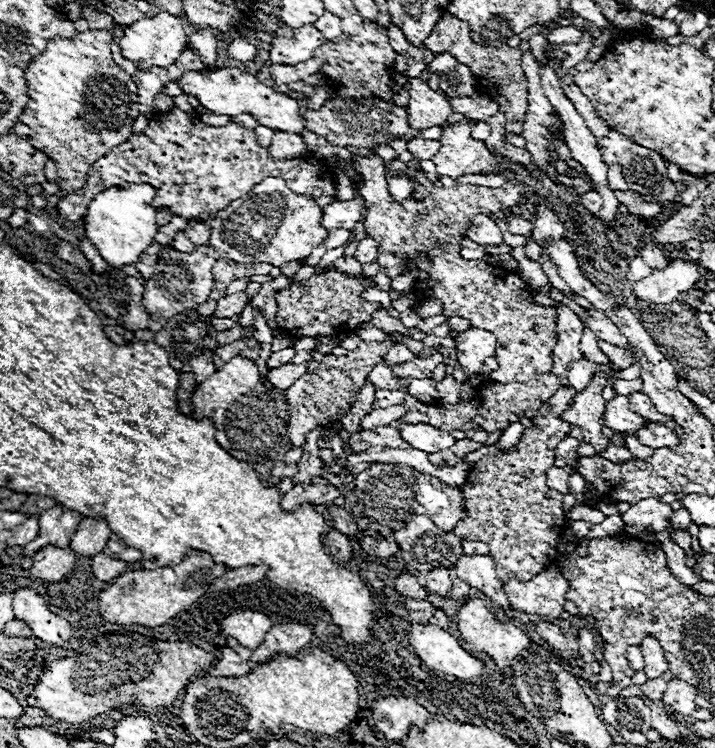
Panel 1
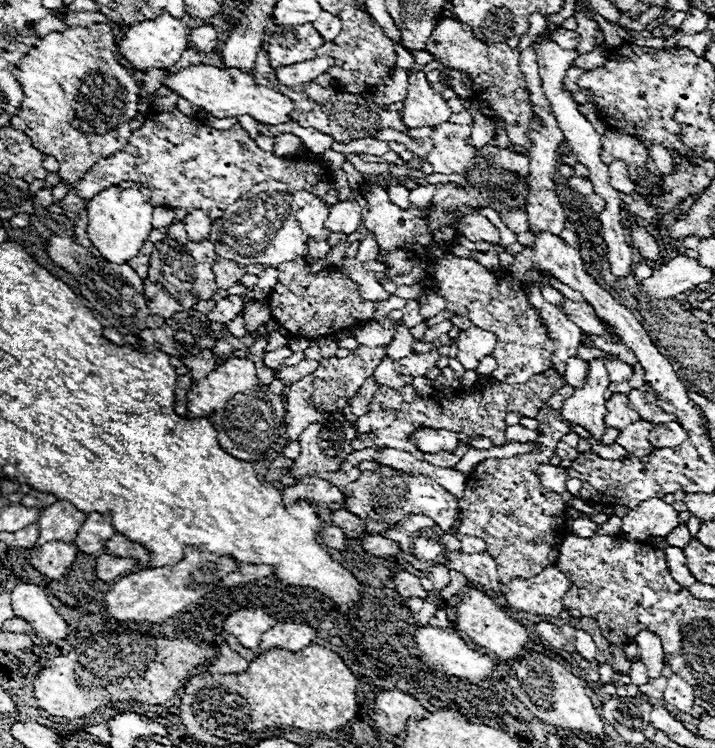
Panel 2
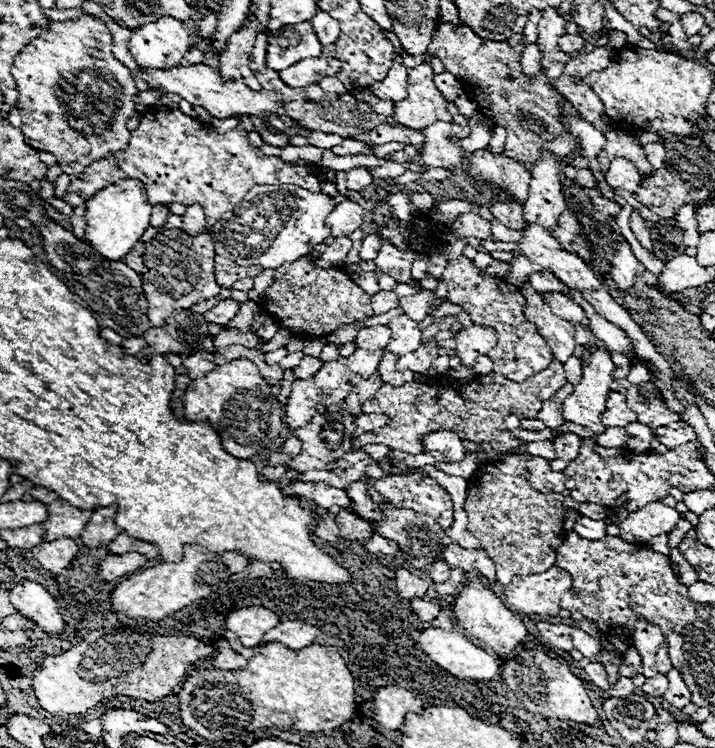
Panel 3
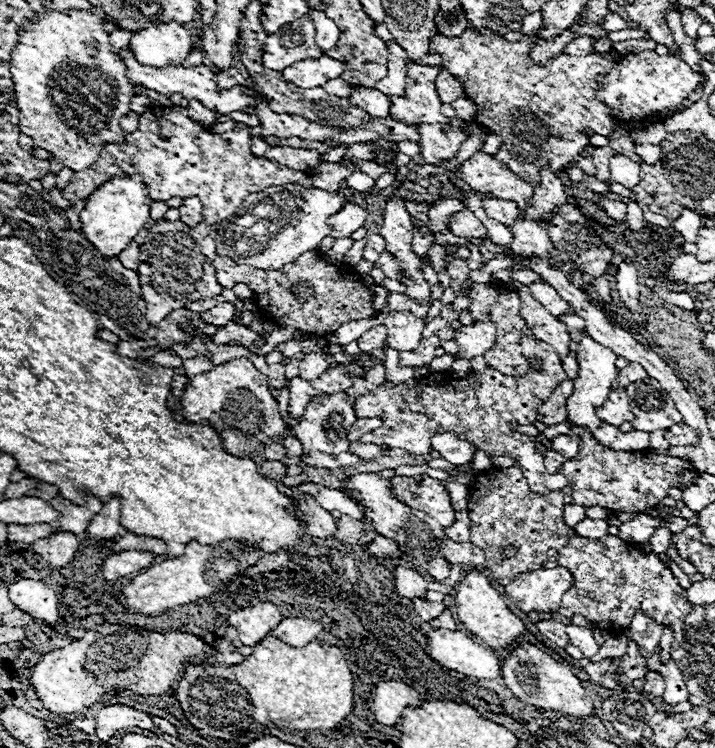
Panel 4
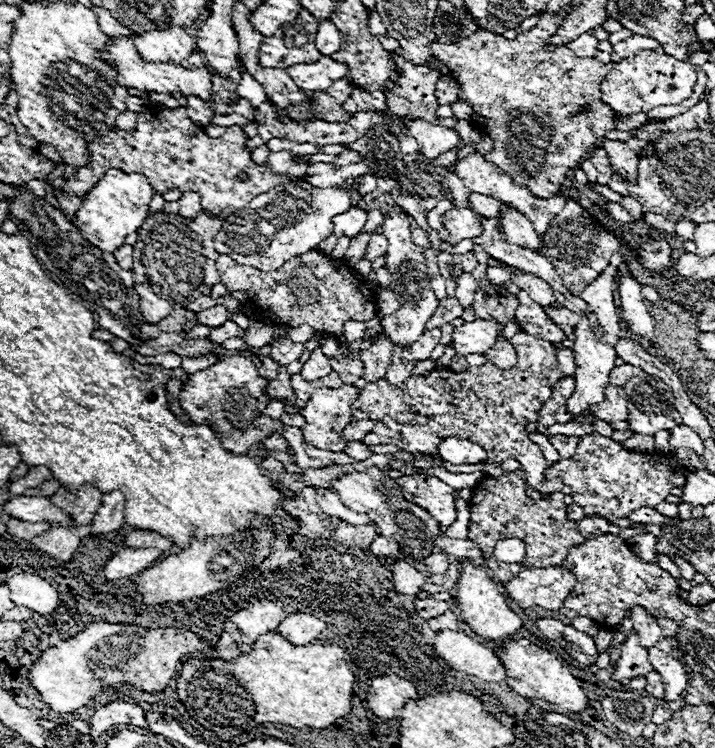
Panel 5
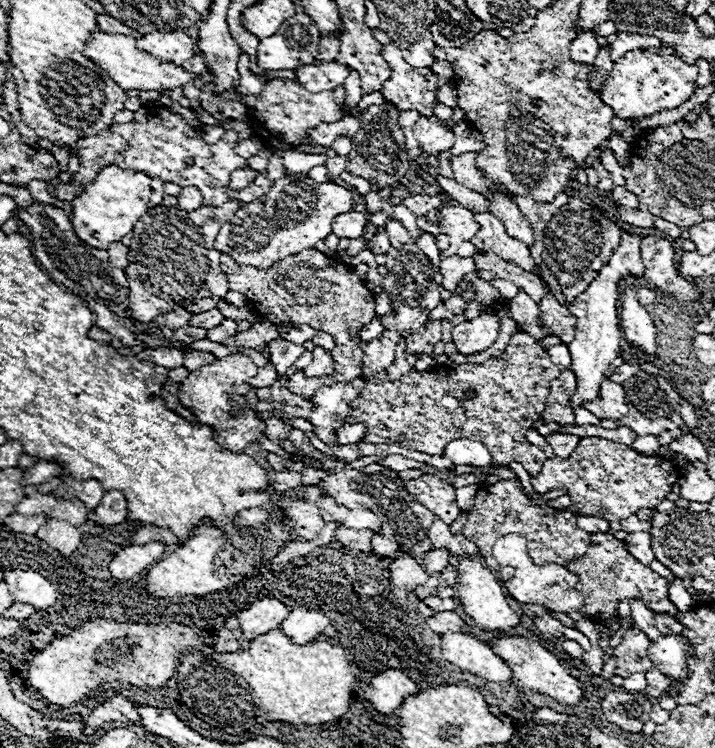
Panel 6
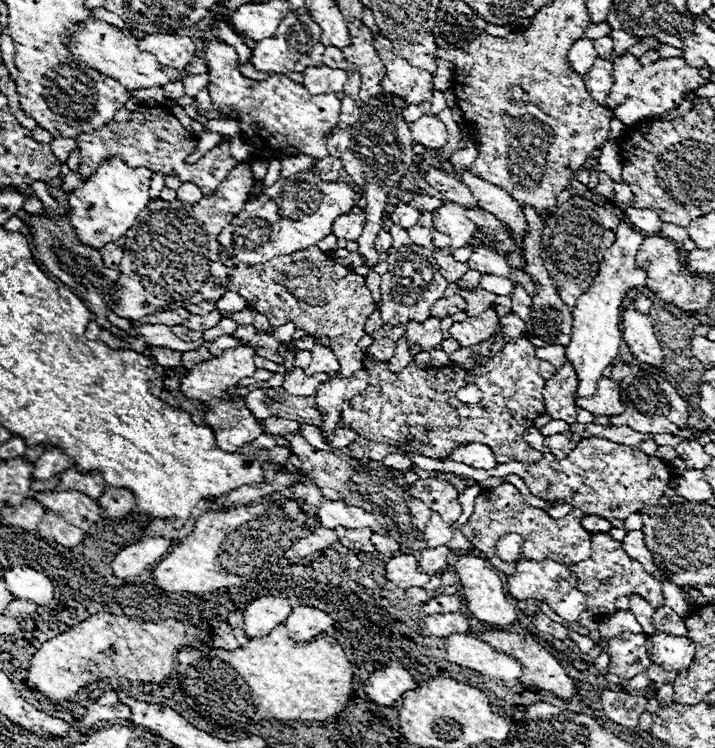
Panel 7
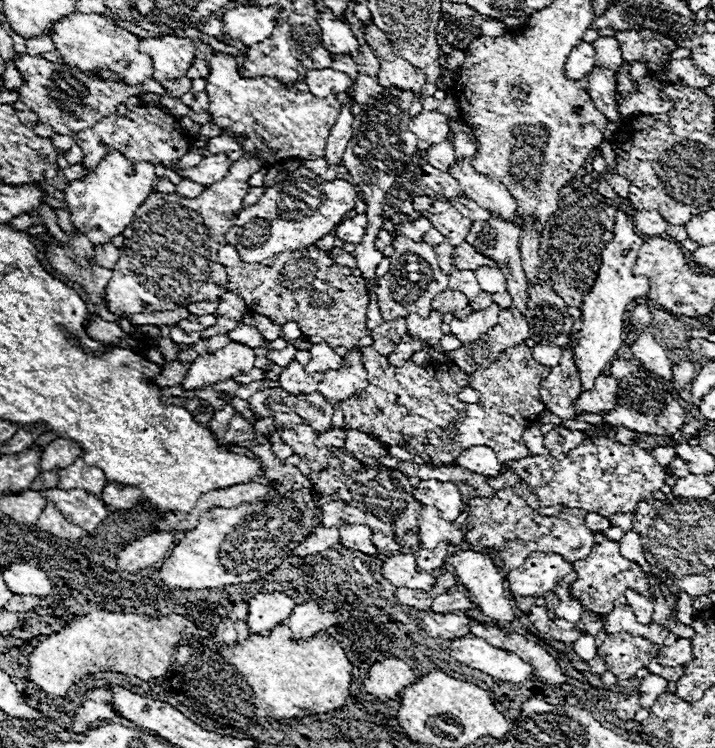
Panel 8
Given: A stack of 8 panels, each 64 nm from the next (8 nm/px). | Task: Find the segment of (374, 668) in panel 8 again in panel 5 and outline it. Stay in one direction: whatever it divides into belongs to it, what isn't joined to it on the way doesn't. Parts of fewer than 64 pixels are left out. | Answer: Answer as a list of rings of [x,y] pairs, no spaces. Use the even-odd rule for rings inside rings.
[[[396,674],[380,676],[370,682],[370,690],[366,694],[368,708],[382,720],[400,718],[400,708],[408,700],[420,698],[414,684]]]

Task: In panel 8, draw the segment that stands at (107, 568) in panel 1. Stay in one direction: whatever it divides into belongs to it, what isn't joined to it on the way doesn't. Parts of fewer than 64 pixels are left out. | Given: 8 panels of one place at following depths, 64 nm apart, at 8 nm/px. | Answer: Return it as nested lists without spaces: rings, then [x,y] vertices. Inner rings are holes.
[[[152,532],[118,554],[118,568],[124,572],[138,572],[164,560],[174,546],[174,532]]]

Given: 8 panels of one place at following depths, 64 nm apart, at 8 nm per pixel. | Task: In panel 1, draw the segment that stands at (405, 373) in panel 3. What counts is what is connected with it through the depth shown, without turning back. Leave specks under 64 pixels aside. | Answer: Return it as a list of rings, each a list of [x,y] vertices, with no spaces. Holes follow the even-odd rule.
[[[380,362],[380,366],[374,366],[372,374],[368,374],[368,380],[382,390],[402,390],[410,384],[410,380],[406,378],[396,378],[392,374],[392,368],[386,362]]]

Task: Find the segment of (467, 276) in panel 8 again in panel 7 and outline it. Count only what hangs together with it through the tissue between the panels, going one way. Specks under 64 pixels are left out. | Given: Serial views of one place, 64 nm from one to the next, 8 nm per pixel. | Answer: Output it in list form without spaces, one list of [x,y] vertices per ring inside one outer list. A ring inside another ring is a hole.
[[[469,269],[466,274],[460,277],[458,281],[448,286],[447,290],[445,290],[444,292],[443,297],[457,294],[460,289],[467,289],[469,291],[473,291],[476,287],[478,287],[482,276],[483,273]]]

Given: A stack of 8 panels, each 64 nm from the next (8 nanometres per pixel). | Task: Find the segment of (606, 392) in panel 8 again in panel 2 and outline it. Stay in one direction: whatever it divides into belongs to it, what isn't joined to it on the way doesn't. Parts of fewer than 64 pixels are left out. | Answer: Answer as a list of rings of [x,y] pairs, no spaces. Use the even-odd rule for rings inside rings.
[[[612,394],[606,400],[606,416],[604,416],[604,424],[606,428],[618,428],[624,430],[626,426],[630,426],[632,422],[640,420],[638,414],[634,410],[628,408],[628,398],[624,394]]]

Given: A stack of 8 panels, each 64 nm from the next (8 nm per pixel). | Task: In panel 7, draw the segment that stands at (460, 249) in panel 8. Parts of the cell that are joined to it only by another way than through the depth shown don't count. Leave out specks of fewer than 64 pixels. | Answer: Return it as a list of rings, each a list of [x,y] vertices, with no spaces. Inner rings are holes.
[[[474,246],[470,258],[466,260],[468,268],[472,270],[478,270],[478,272],[490,272],[490,274],[498,274],[498,276],[504,276],[504,278],[510,278],[518,284],[522,284],[524,288],[530,290],[530,294],[534,294],[534,284],[532,280],[528,280],[526,272],[522,270],[512,270],[508,266],[508,262],[504,262],[504,258],[500,258],[498,254],[492,254],[488,250],[484,250],[482,246]]]

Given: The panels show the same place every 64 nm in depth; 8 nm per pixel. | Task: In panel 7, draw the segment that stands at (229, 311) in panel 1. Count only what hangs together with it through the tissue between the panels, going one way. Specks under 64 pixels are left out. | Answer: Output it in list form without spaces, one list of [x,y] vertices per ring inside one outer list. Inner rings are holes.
[[[218,310],[210,312],[210,314],[202,314],[202,316],[192,314],[188,320],[184,320],[184,326],[188,330],[208,330],[208,328],[216,326],[220,322],[220,318],[222,318],[222,314]]]

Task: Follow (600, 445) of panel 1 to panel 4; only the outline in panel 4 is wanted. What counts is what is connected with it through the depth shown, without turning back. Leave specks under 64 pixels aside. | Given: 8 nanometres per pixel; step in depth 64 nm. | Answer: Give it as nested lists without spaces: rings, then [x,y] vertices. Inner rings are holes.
[[[586,332],[582,334],[578,348],[576,348],[576,360],[578,360],[578,378],[574,380],[574,392],[572,396],[566,400],[566,410],[568,410],[568,420],[574,422],[576,426],[584,426],[584,428],[598,428],[602,422],[600,418],[596,418],[596,408],[604,404],[604,400],[608,398],[608,392],[612,388],[612,382],[616,378],[616,354],[612,354],[612,350],[608,350],[602,344],[596,344]]]

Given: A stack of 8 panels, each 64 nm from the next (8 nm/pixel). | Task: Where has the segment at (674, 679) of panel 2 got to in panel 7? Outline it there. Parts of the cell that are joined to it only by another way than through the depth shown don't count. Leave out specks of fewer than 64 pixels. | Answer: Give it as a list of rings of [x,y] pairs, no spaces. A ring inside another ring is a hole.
[[[666,632],[648,636],[648,650],[652,650],[652,662],[664,670],[684,670],[694,658],[694,644],[688,638]]]

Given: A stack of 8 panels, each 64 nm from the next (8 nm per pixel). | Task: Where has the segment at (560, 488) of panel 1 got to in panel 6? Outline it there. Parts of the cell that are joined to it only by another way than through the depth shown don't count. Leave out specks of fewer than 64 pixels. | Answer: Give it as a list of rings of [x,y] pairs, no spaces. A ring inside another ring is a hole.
[[[516,332],[510,338],[502,356],[490,358],[484,364],[464,364],[464,366],[456,366],[456,368],[436,366],[430,372],[418,372],[412,368],[396,382],[392,382],[386,376],[386,372],[372,374],[366,380],[366,386],[360,392],[360,396],[350,402],[350,410],[344,418],[344,422],[366,424],[366,434],[362,440],[368,444],[398,444],[408,450],[418,450],[418,452],[424,452],[430,456],[442,456],[446,444],[450,444],[452,440],[468,438],[472,442],[484,442],[484,446],[488,446],[488,450],[492,450],[494,464],[508,466],[510,462],[520,462],[530,476],[538,474],[540,466],[546,460],[546,454],[540,448],[532,446],[524,438],[524,434],[532,426],[532,422],[540,418],[540,414],[544,410],[544,406],[538,406],[538,404],[544,404],[544,400],[548,396],[548,382],[552,378],[560,376],[560,370],[546,356],[547,349],[547,347],[540,346],[539,341],[530,334]],[[468,390],[476,392],[476,398],[466,400],[464,392],[468,392]],[[448,396],[456,398],[456,402],[458,402],[458,406],[454,410],[448,410]]]

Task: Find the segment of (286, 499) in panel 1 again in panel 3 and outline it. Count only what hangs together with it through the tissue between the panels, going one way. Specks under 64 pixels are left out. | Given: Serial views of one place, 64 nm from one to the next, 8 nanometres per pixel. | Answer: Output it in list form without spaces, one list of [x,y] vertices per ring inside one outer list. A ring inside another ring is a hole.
[[[294,482],[294,484],[288,484],[282,492],[284,492],[284,496],[304,496],[322,508],[330,508],[336,504],[336,506],[352,512],[352,504],[350,504],[346,490],[332,488],[324,482],[318,482],[318,484],[316,482]]]

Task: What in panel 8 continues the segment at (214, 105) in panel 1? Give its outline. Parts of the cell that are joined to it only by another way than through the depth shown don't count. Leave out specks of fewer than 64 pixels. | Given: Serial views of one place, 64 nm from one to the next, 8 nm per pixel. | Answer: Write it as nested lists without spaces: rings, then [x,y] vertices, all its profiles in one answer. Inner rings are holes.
[[[74,12],[50,26],[50,38],[70,66],[76,66],[80,70],[110,68],[112,72],[120,74],[126,84],[132,86],[140,86],[144,80],[152,80],[152,60],[138,50],[140,38],[116,26],[104,16]]]

